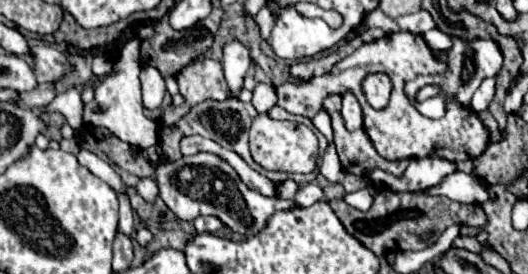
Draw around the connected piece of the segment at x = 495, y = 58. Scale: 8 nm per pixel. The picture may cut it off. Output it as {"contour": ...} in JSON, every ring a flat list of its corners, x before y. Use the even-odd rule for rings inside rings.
{"contour":[[453,38,453,48,447,52,447,72,443,76,421,75,417,76,414,80,405,83,405,92,409,96,409,100,413,102,413,106,417,110,421,110,423,116,427,118,443,118,445,110,447,110,447,100,453,100,457,104,463,104,465,108,471,106,471,96,473,92,479,88,479,84,489,78,495,76,501,68,503,56,499,52,499,46,493,40,473,40,473,42,465,42,459,38],[427,84,435,84,439,86,439,96,433,96,425,102,417,102,417,92,419,89]]}

